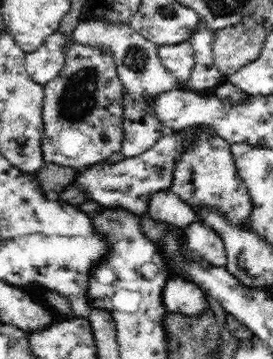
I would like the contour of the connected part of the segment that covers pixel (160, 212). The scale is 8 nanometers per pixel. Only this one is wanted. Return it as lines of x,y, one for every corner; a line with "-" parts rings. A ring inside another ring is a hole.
168,192
154,193
150,200
148,216
158,222
185,227
196,221
196,212
178,194

